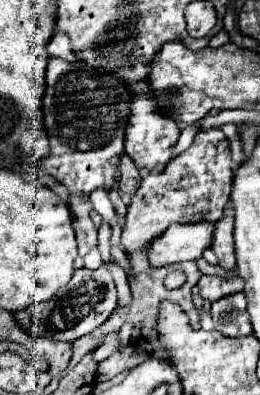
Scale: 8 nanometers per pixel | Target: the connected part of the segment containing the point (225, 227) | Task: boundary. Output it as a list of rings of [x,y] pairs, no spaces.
[[[224,216],[222,220],[216,222],[212,250],[216,252],[218,264],[224,270],[236,270],[236,260],[234,260],[234,218],[232,216]]]

